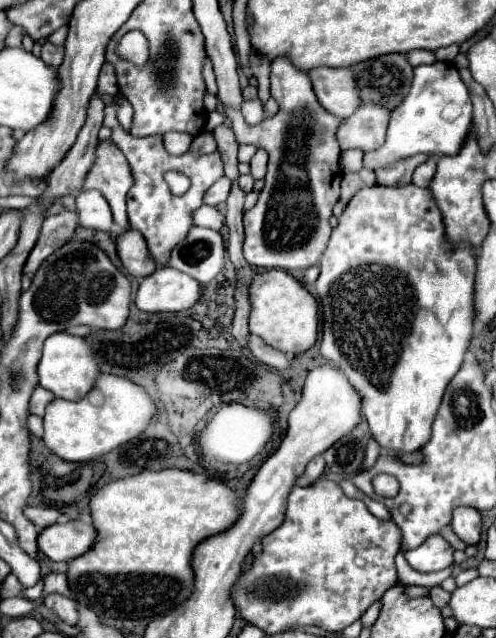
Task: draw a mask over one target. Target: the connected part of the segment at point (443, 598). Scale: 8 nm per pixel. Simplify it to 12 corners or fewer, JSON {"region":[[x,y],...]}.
{"region":[[440,586],[429,590],[437,608],[449,604],[451,594]]}

